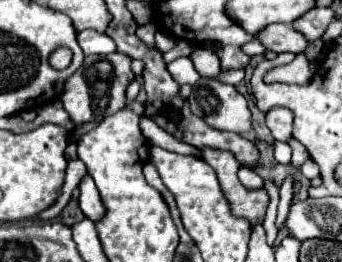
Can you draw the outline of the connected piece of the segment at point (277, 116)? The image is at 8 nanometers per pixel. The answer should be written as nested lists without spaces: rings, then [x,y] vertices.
[[[274,109],[266,113],[266,125],[276,141],[288,143],[292,137],[292,115],[286,109]]]

